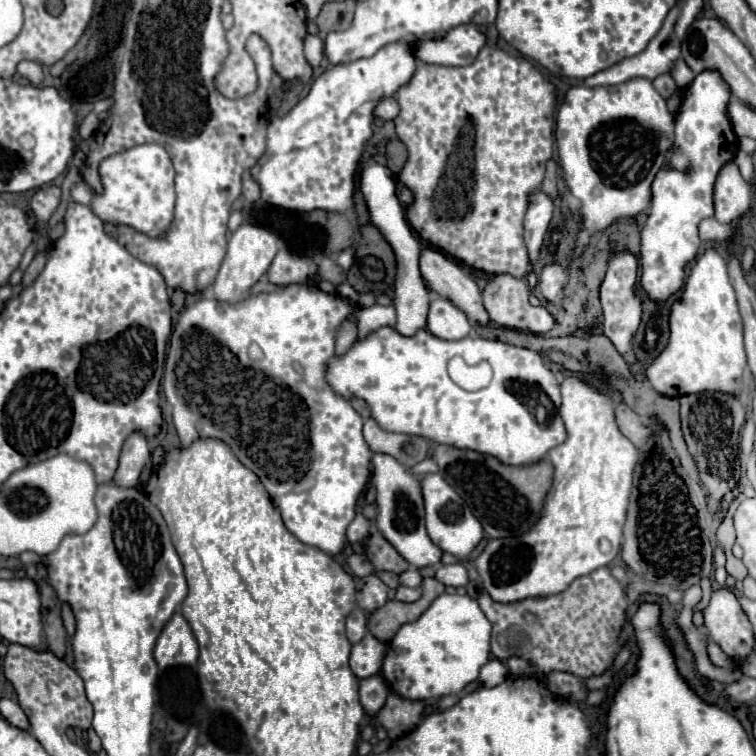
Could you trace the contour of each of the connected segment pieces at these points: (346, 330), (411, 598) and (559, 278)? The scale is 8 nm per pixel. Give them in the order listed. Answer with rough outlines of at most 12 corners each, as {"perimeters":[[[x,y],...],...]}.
{"perimeters":[[[355,320],[337,330],[335,354],[341,356],[357,340]],[[399,586],[397,600],[415,602],[421,598],[419,588]],[[559,264],[545,266],[539,288],[547,302],[561,294],[567,270]]]}

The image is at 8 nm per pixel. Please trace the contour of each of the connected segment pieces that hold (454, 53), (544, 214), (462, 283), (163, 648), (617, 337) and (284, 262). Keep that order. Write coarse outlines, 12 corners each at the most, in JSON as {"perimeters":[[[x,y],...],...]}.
{"perimeters":[[[475,24],[449,30],[443,38],[423,38],[421,62],[467,66],[487,36]],[[543,190],[529,194],[525,244],[531,262],[549,232],[553,202]],[[425,246],[421,274],[473,326],[491,322],[468,267]],[[179,612],[155,646],[157,666],[193,666],[199,646]],[[637,258],[609,260],[601,284],[602,331],[629,364],[641,322]],[[279,250],[267,276],[273,284],[301,284],[315,276],[311,258]]]}

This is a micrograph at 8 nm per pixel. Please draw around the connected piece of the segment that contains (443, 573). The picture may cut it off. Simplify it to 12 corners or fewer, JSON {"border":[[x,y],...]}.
{"border":[[459,562],[439,566],[435,578],[445,586],[467,586],[467,568]]}

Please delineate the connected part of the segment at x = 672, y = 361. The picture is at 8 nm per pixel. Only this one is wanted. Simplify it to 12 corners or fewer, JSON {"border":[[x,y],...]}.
{"border":[[695,262],[647,368],[663,396],[745,388],[727,264]]}

